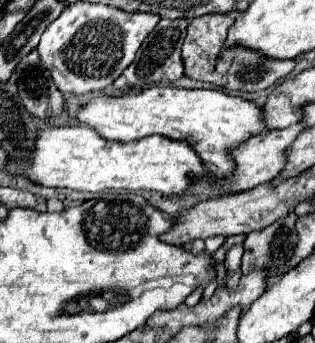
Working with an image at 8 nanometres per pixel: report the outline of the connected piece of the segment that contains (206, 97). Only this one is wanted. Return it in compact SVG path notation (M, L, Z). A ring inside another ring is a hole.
M152 84L140 92L128 92L122 96L96 96L78 110L78 122L94 128L104 140L134 142L152 134L166 136L170 140L188 142L202 158L208 172L230 176L234 160L228 156L230 148L236 148L250 136L266 130L262 106L220 90L188 90L166 84Z

